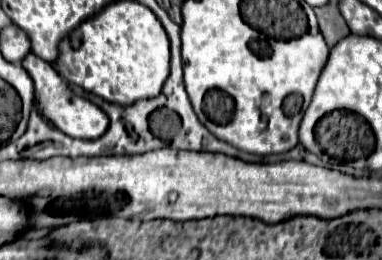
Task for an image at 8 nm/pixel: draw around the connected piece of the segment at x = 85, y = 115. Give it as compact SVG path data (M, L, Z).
M29 53L21 61L21 65L29 73L29 77L33 79L33 85L35 85L35 103L37 103L39 115L47 117L53 123L53 127L57 127L59 131L63 131L69 137L79 137L79 139L101 137L101 133L109 125L107 115L97 105L93 105L91 101L75 95L67 87L67 83L61 79L59 73L55 73L55 69L51 69L51 63L45 63L39 57L35 57L33 53Z

